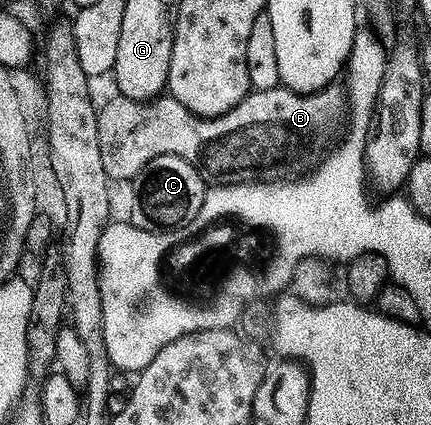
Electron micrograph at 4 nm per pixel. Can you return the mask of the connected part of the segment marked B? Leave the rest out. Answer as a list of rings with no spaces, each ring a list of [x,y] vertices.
[[[281,84],[267,90],[251,89],[246,98],[236,104],[236,108],[215,118],[202,118],[196,112],[188,112],[184,104],[169,96],[159,96],[145,102],[137,102],[119,93],[113,97],[103,106],[101,103],[97,112],[100,161],[104,164],[107,177],[116,181],[137,178],[148,160],[169,154],[180,156],[180,160],[188,160],[192,168],[199,170],[203,178],[214,184],[290,180],[305,175],[322,161],[327,151],[335,145],[348,118],[348,99],[345,85],[342,84],[331,84],[311,94],[297,94]]]

